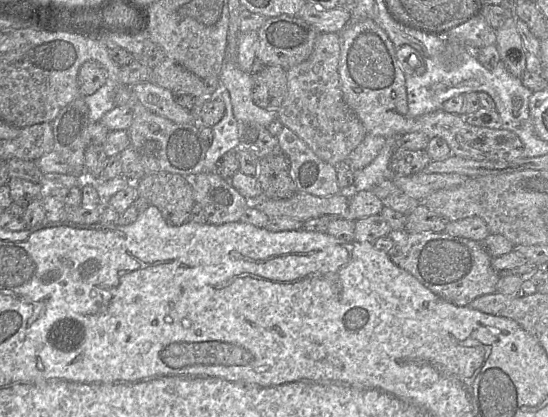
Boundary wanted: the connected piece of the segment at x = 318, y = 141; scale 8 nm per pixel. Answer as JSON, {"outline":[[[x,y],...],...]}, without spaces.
{"outline":[[[319,33],[313,51],[304,62],[287,73],[287,95],[278,109],[278,119],[291,129],[323,161],[337,166],[363,141],[367,132],[344,100],[338,72],[338,33]]]}

